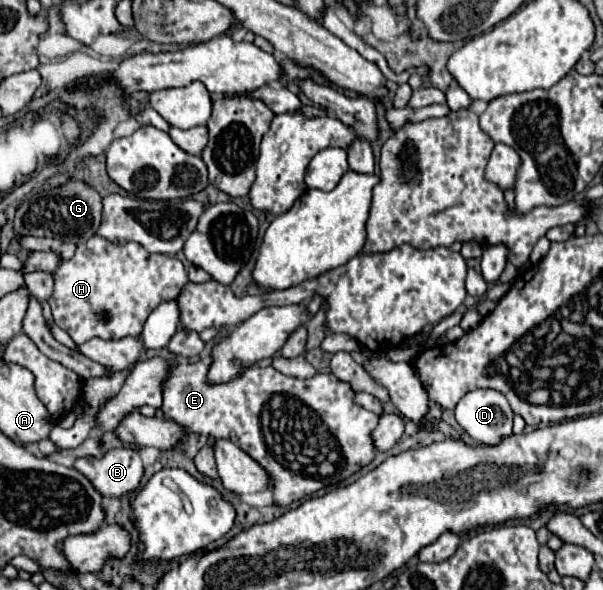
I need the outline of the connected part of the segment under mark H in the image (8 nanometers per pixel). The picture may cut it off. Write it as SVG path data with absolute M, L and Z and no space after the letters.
M99 235L81 243L75 257L57 267L53 279L55 289L53 297L49 297L53 321L65 329L77 345L91 337L139 337L147 315L163 299L175 299L187 283L185 267L179 259L149 253L139 247L139 243L107 243L107 239Z

